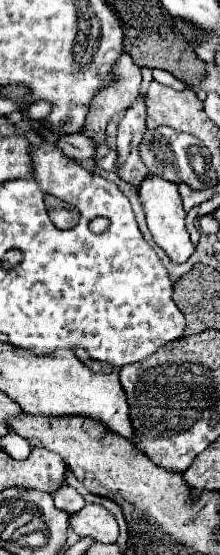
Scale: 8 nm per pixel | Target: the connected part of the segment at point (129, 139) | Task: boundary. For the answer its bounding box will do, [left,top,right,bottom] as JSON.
[116,98,150,190]

